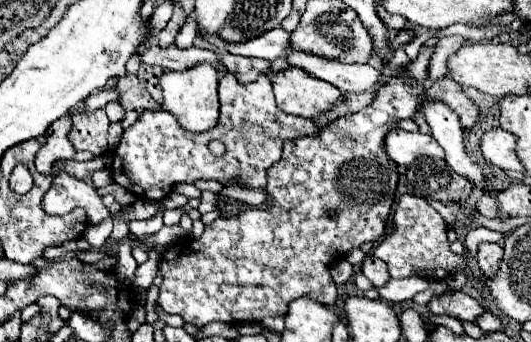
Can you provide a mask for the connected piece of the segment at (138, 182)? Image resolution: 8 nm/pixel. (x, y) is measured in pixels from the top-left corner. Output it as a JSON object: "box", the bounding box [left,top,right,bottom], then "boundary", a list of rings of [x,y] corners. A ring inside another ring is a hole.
{"box":[113,73,319,201],"boundary":[[[225,73],[219,79],[219,121],[213,129],[203,131],[203,133],[191,133],[185,131],[179,123],[177,117],[171,115],[165,109],[157,111],[143,111],[135,125],[131,125],[123,137],[121,143],[117,145],[113,153],[113,181],[131,191],[137,197],[145,197],[149,201],[161,201],[169,195],[169,187],[177,183],[195,183],[197,179],[217,179],[223,185],[231,185],[233,177],[243,177],[247,181],[247,187],[263,187],[267,185],[267,169],[279,161],[281,157],[281,145],[287,139],[297,139],[303,135],[313,135],[319,133],[315,125],[301,125],[301,117],[291,117],[279,107],[275,107],[269,75],[261,75],[255,83],[241,85],[233,75]],[[209,141],[221,141],[225,145],[225,153],[221,157],[215,157],[209,153]]]}

